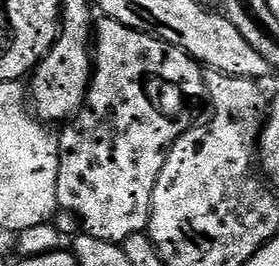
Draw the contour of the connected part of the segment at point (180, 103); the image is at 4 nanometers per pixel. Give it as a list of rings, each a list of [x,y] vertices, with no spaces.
[[[102,17],[91,43],[93,79],[85,105],[73,115],[60,135],[61,163],[57,205],[81,221],[80,229],[92,238],[124,244],[127,236],[146,233],[153,211],[153,193],[173,145],[194,125],[197,109],[207,102],[207,74],[201,63],[178,46],[127,28],[114,18]]]

